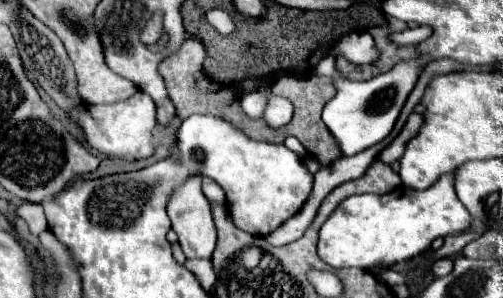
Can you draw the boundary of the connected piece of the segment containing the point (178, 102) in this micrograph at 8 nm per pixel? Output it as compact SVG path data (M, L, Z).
M186 39L182 49L176 55L166 57L166 61L160 67L160 75L166 81L166 89L170 99L176 105L176 113L180 119L186 119L194 113L214 113L220 117L226 117L226 121L238 125L244 133L248 133L252 137L252 125L244 125L244 111L240 107L240 99L236 97L234 87L216 83L212 79L208 79L202 71L206 59L206 47L200 39Z

